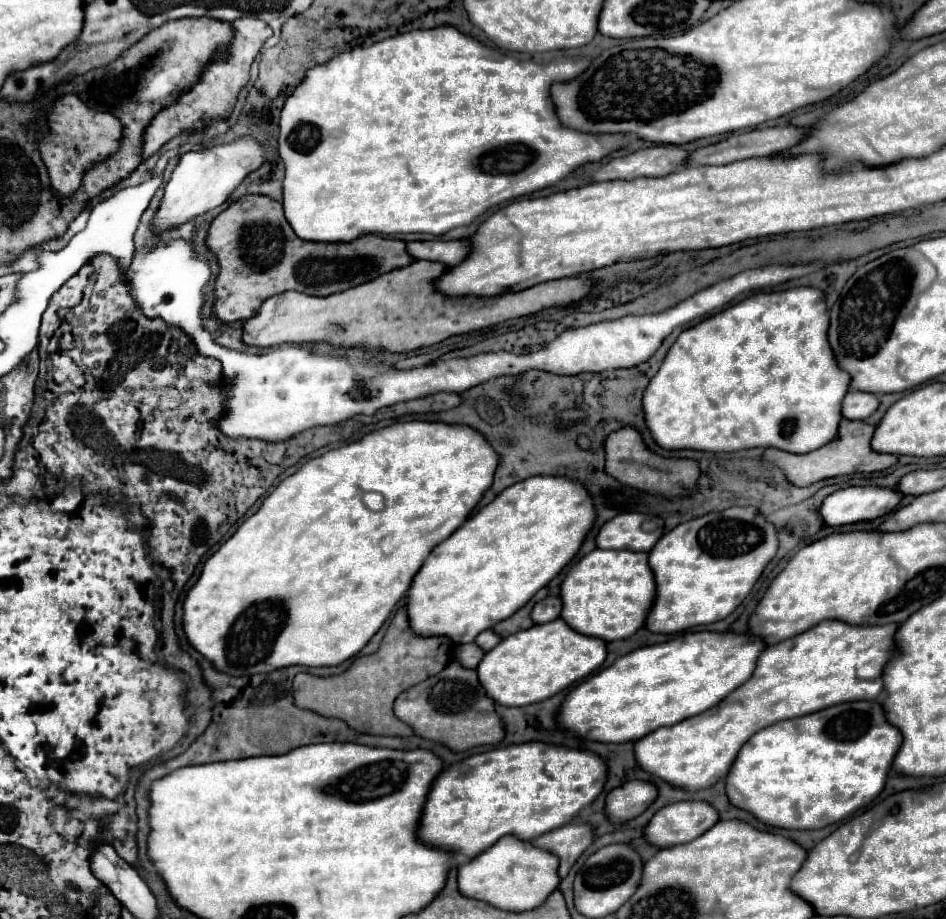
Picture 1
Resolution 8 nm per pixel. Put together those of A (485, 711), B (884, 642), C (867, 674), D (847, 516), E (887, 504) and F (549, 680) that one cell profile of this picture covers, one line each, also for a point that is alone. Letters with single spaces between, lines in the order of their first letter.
A
B C
D E
F

